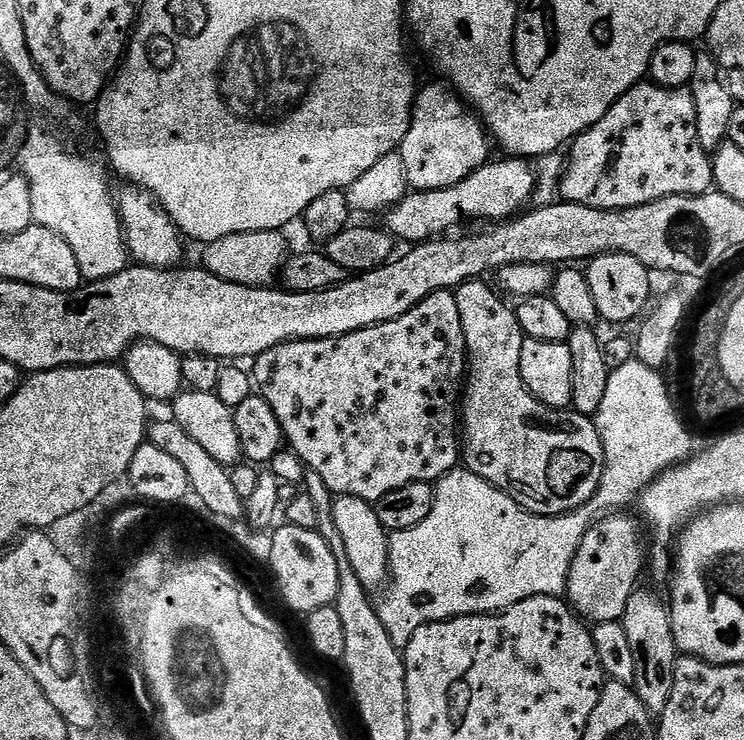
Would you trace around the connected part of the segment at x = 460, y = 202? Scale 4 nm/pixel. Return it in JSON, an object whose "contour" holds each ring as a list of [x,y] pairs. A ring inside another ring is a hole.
{"contour":[[[524,158],[500,159],[504,160],[493,159],[483,164],[477,172],[471,172],[465,180],[457,184],[409,191],[395,206],[383,213],[383,231],[389,237],[397,236],[398,239],[405,240],[405,245],[415,246],[451,233],[448,231],[458,227],[464,216],[468,220],[507,222],[523,213],[533,203],[536,169]]]}

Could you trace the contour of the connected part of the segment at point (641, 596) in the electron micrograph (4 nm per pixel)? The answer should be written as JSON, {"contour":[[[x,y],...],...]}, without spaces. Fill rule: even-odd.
{"contour":[[[636,590],[626,604],[622,623],[634,653],[634,682],[631,687],[635,688],[642,706],[646,706],[653,717],[659,718],[666,710],[666,702],[674,690],[674,670],[678,659],[669,609],[665,603],[663,606],[656,600],[654,593]]]}

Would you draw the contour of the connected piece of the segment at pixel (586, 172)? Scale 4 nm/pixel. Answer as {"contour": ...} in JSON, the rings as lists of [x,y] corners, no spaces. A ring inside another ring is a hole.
{"contour":[[[651,82],[636,84],[629,92],[622,94],[622,98],[614,102],[614,106],[610,106],[610,110],[597,124],[587,128],[583,134],[572,141],[570,151],[572,153],[568,152],[566,156],[566,167],[559,191],[559,195],[570,204],[581,204],[587,208],[637,208],[671,196],[700,196],[704,192],[713,191],[714,188],[710,153],[698,142],[698,126],[694,118],[694,98],[688,88],[663,88]]]}

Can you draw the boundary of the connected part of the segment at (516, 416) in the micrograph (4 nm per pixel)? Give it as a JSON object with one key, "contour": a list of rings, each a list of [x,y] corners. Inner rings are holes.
{"contour":[[[477,278],[468,280],[459,288],[455,289],[454,295],[458,302],[458,318],[462,318],[462,330],[464,331],[464,341],[468,347],[466,353],[466,383],[462,388],[462,464],[474,474],[478,474],[478,478],[482,478],[486,482],[490,482],[490,486],[494,486],[498,490],[502,490],[502,494],[506,494],[510,498],[514,498],[514,502],[518,502],[518,506],[522,506],[527,512],[533,512],[539,516],[564,516],[568,512],[578,510],[584,504],[592,501],[592,495],[598,490],[598,486],[602,482],[602,474],[604,473],[604,451],[602,450],[602,438],[596,429],[595,419],[591,416],[583,416],[571,410],[563,408],[547,408],[541,400],[534,398],[534,394],[530,394],[530,390],[526,386],[526,382],[522,382],[522,366],[520,359],[522,358],[522,346],[526,339],[524,331],[518,326],[518,318],[514,311],[513,305],[507,304],[503,300],[505,297],[501,295],[495,287],[491,288],[488,284],[483,284],[483,279]]]}

